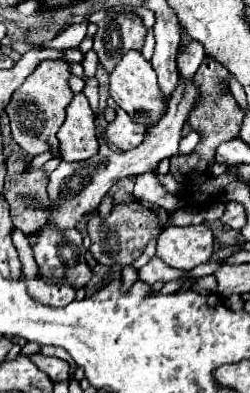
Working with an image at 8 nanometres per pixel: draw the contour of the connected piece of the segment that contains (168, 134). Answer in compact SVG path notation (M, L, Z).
M80 63L69 64L71 73L85 82L83 93L86 95L96 118L96 136L100 142L100 151L94 157L90 157L88 161L76 161L76 163L62 161L54 169L54 173L48 177L48 199L52 201L52 209L48 209L50 217L48 217L46 225L54 225L54 227L58 227L58 231L74 229L80 223L80 219L84 219L84 215L88 215L90 211L94 211L100 205L100 201L108 193L108 189L116 181L120 181L122 177L126 177L126 175L140 175L140 173L146 173L146 171L156 171L158 163L164 157L176 155L178 153L178 141L182 137L182 125L184 125L184 121L186 121L186 117L188 117L188 113L194 107L194 101L198 97L196 85L194 83L184 85L184 81L180 79L180 85L174 91L174 95L172 95L172 99L168 103L168 111L164 113L160 123L156 123L152 127L152 131L146 133L146 139L138 147L134 147L132 151L126 151L126 153L116 153L116 151L112 151L106 145L106 141L101 137L102 128L98 122L99 84L97 79L95 77L86 77Z

